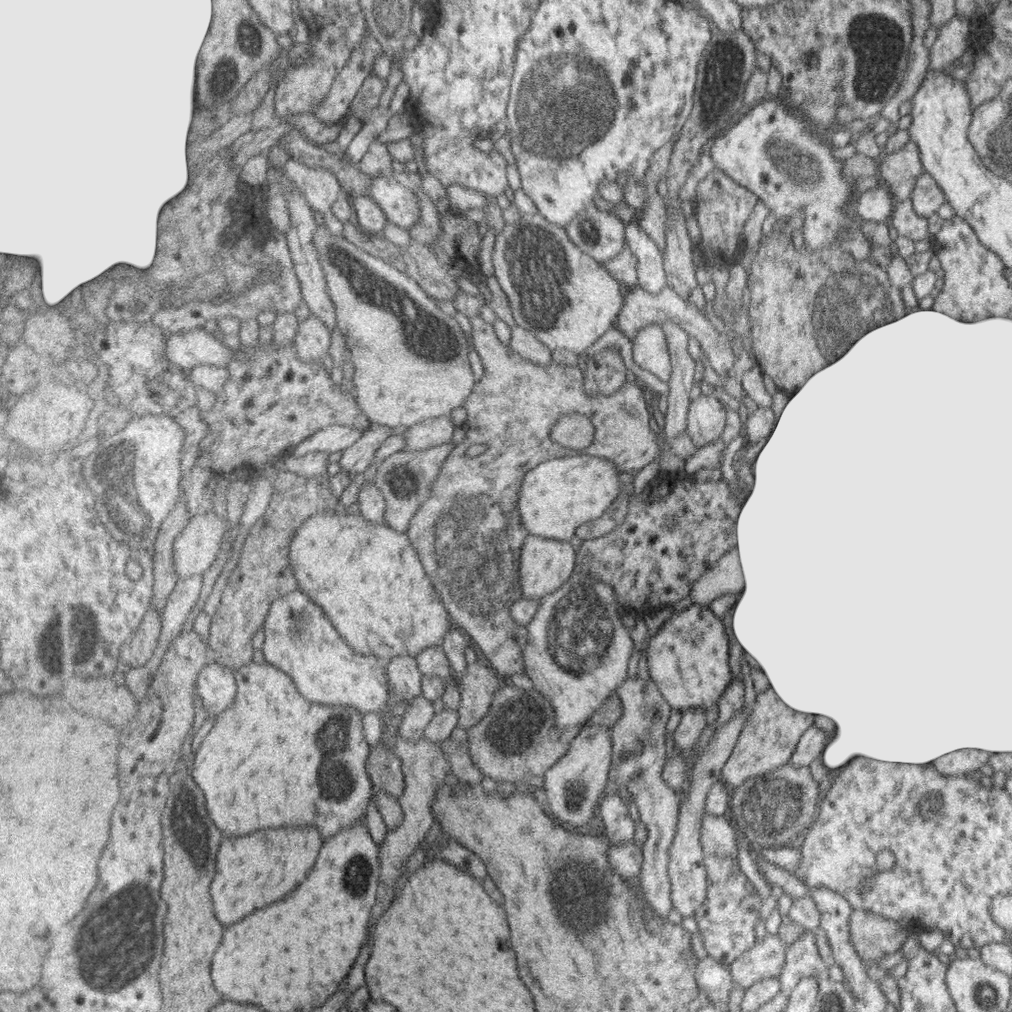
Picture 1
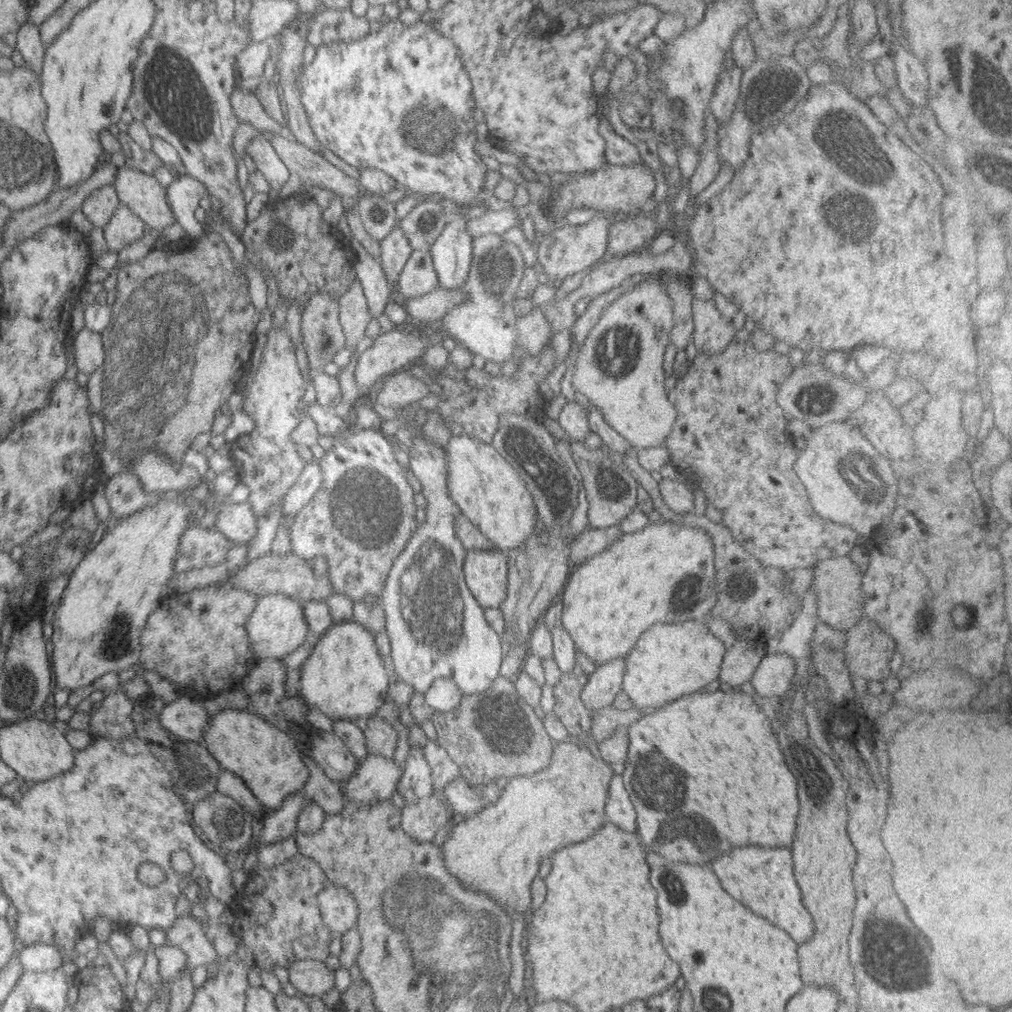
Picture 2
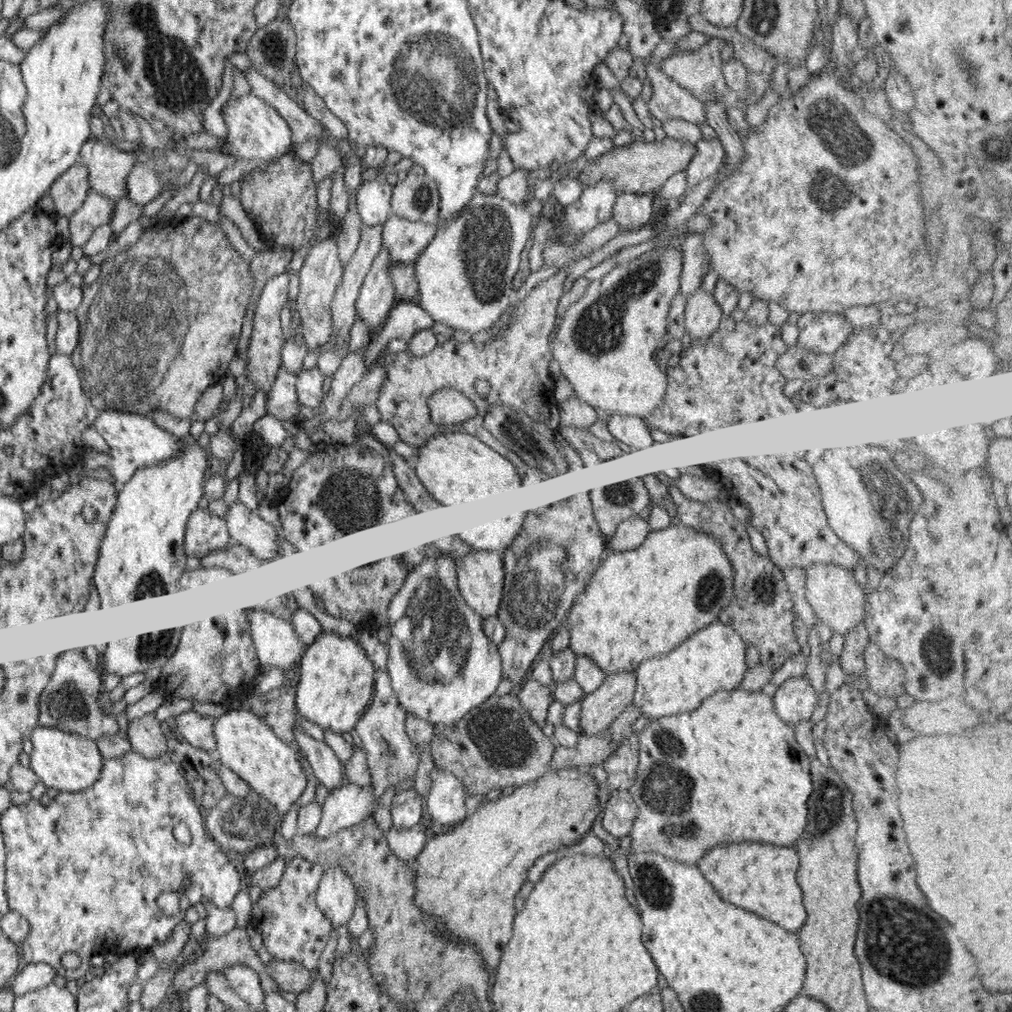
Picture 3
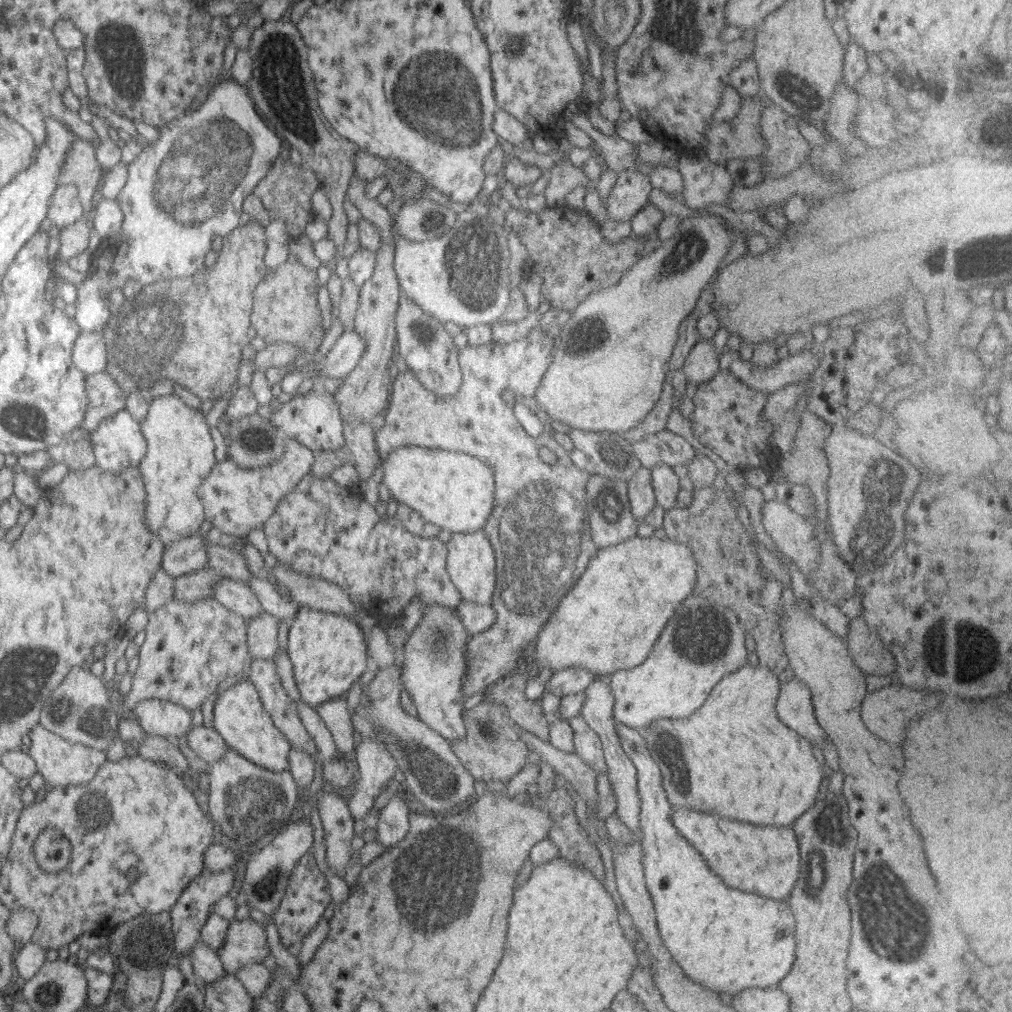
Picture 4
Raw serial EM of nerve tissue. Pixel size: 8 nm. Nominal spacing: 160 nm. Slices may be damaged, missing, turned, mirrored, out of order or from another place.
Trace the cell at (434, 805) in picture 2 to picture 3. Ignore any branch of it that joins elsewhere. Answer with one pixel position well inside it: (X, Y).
(406, 844)

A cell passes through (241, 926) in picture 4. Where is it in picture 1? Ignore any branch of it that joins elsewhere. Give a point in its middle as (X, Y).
(763, 961)

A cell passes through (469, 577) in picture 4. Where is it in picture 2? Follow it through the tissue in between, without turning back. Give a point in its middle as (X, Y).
(486, 577)

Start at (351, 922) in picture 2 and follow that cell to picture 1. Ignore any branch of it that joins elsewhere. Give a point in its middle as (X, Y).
(686, 864)

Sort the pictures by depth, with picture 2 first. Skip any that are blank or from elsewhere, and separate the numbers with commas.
2, 3, 1, 4

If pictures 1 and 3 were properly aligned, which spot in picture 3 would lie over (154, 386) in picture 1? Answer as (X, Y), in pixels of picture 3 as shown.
(840, 376)

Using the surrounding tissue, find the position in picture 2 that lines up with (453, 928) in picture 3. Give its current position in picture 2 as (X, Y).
(469, 918)

